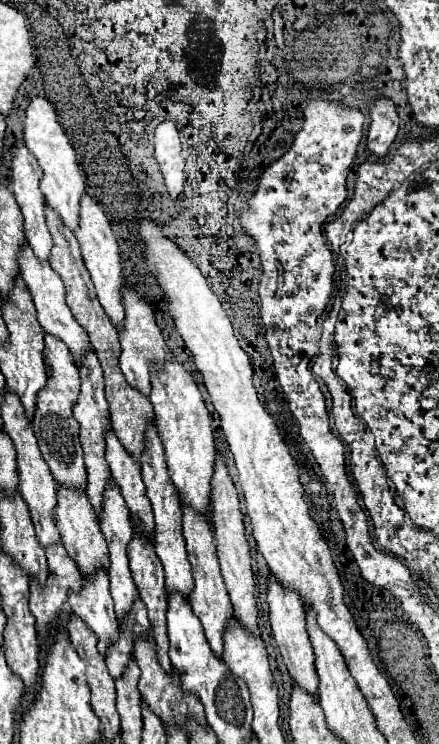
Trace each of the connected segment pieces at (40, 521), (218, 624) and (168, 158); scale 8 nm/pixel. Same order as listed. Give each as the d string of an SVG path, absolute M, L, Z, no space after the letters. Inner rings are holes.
M5 391L5 399L3 399L3 421L5 421L3 429L11 437L11 441L15 445L15 451L17 451L17 475L19 475L17 493L23 497L23 501L29 507L31 521L35 525L39 545L43 549L47 549L53 543L61 543L61 533L59 533L59 527L57 527L57 521L55 521L57 483L55 483L49 467L43 463L37 439L33 435L33 427L25 419L25 411L21 411L21 403L17 403L17 399L13 399L13 395L9 395L9 391Z
M183 509L183 537L187 541L187 553L189 553L189 561L193 565L193 579L195 579L195 589L191 591L189 603L191 603L193 613L199 617L199 621L205 629L205 637L207 637L213 653L221 659L223 657L223 633L227 629L227 623L231 621L233 607L231 607L231 599L227 595L227 587L225 587L221 571L219 571L213 529L205 521L205 517L197 515L193 509Z
M163 121L155 127L155 159L159 163L161 175L165 179L167 193L173 201L179 199L179 195L185 189L185 179L187 179L187 161L181 155L183 139L179 135L179 129L171 121Z

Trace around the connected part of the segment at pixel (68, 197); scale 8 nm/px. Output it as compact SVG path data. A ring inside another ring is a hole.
M43 97L31 99L31 103L27 107L25 145L37 157L37 161L39 161L39 165L43 169L41 191L43 191L43 195L47 199L47 205L61 217L65 227L69 227L71 231L77 231L81 197L85 193L85 181L83 181L81 171L77 167L75 151L73 151L63 127L57 123L57 115L53 111L53 105L47 99L43 99Z

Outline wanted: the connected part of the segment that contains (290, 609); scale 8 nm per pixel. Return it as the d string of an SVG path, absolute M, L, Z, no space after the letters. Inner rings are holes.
M271 577L269 579L269 591L267 591L267 603L269 603L269 623L271 623L271 629L273 629L273 637L277 641L279 651L281 651L283 663L289 669L289 675L311 697L317 697L319 675L315 671L313 645L311 645L309 633L305 629L305 607L301 603L301 597L295 595L295 593L283 593L281 585L277 583L277 579Z

